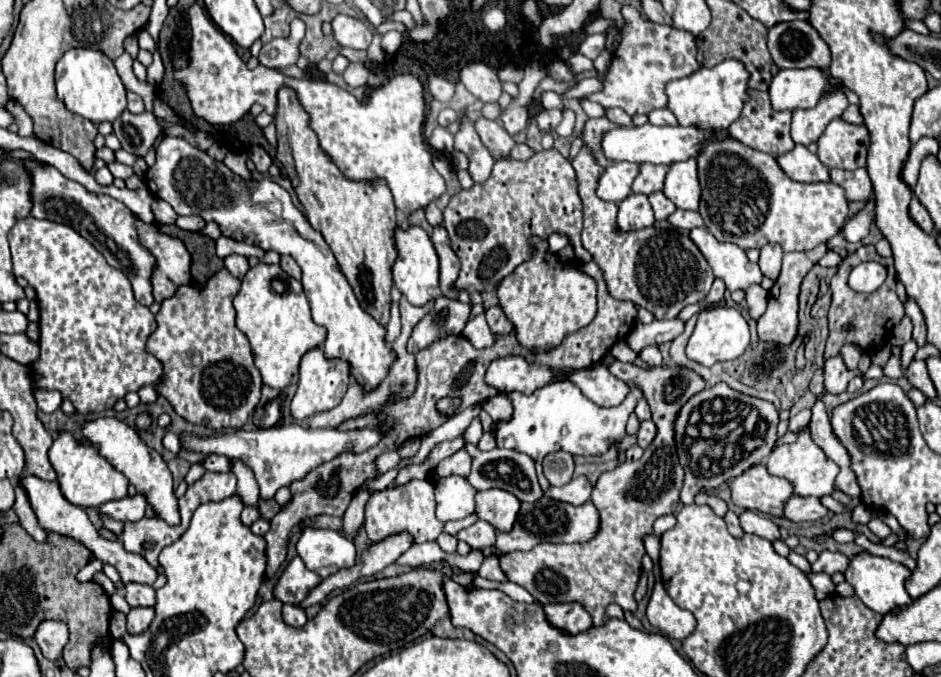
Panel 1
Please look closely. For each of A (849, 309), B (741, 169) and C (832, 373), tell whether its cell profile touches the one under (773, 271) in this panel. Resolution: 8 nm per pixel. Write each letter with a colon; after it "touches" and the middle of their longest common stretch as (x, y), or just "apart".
A: apart
B: touches (773, 243)
C: apart

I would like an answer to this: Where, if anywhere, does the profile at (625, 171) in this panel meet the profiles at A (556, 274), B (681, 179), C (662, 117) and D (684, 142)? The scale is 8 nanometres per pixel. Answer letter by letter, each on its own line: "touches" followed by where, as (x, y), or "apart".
A: apart
B: apart
C: apart
D: touches (626, 161)

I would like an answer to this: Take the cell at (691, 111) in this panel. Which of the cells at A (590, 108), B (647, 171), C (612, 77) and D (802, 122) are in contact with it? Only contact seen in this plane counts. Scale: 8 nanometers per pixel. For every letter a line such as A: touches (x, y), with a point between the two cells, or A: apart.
A: apart
B: apart
C: touches (676, 79)
D: apart

